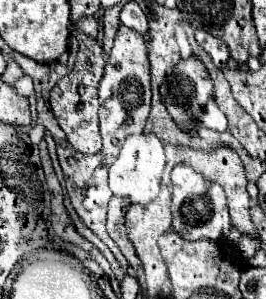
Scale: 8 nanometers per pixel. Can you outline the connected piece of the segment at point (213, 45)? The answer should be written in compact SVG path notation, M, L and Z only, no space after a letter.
M196 31L196 41L212 57L212 61L214 61L214 65L218 69L226 69L226 63L230 59L230 49L228 49L228 45L222 39L218 39L214 35L208 35L204 31Z

